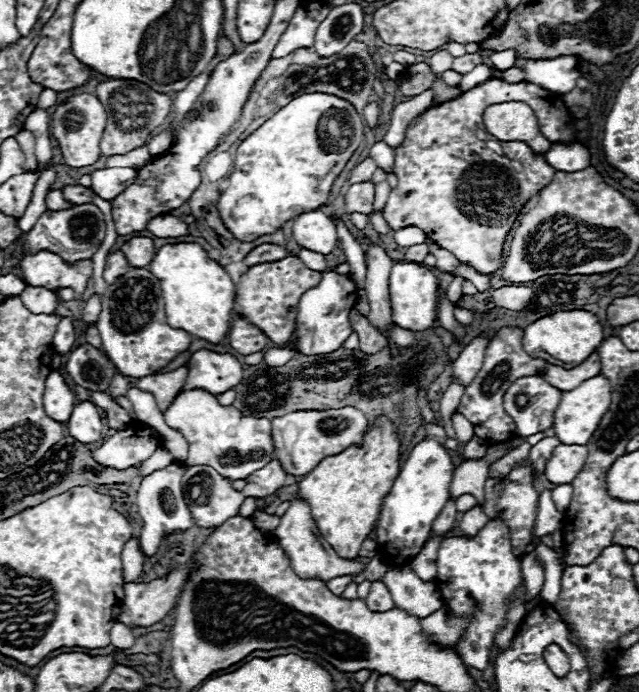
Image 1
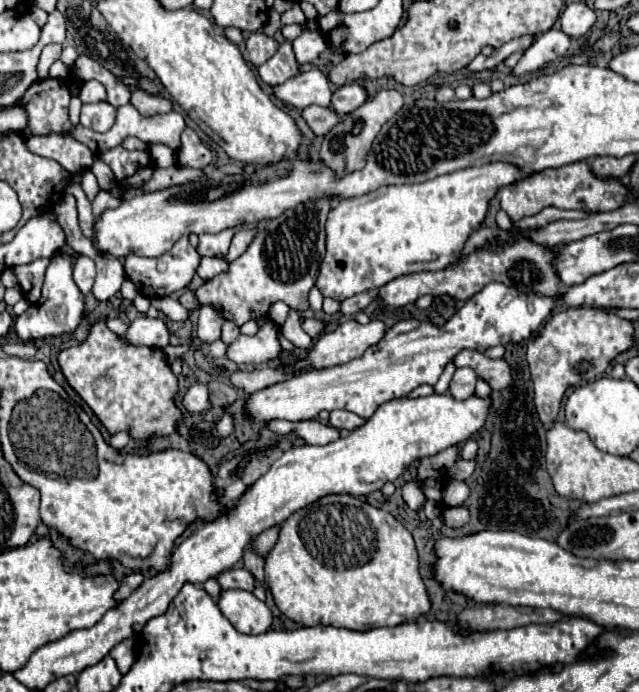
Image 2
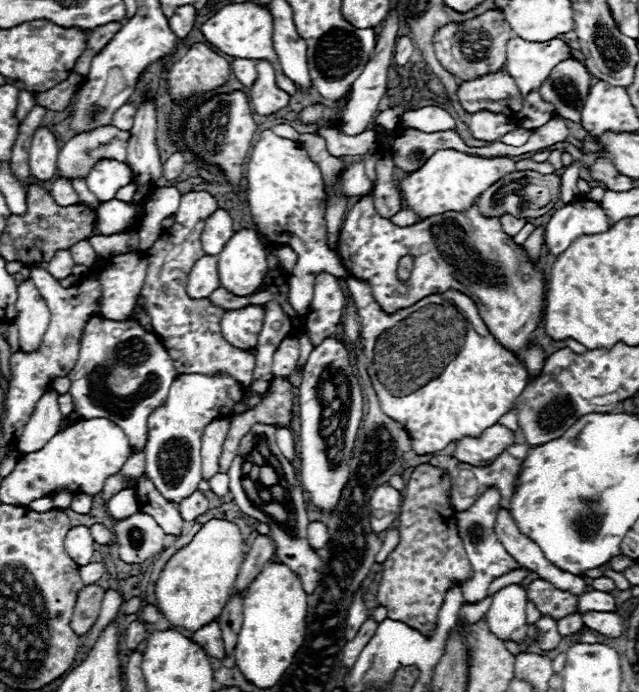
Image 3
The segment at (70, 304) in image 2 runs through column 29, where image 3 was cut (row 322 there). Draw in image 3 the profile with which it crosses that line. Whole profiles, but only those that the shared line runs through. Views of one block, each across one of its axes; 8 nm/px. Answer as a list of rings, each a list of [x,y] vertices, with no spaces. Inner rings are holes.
[[[324,272],[318,274],[314,284],[314,298],[306,314],[308,318],[306,326],[314,346],[318,346],[324,338],[334,336],[342,312],[344,312],[344,292],[340,288],[340,280],[332,274]]]

